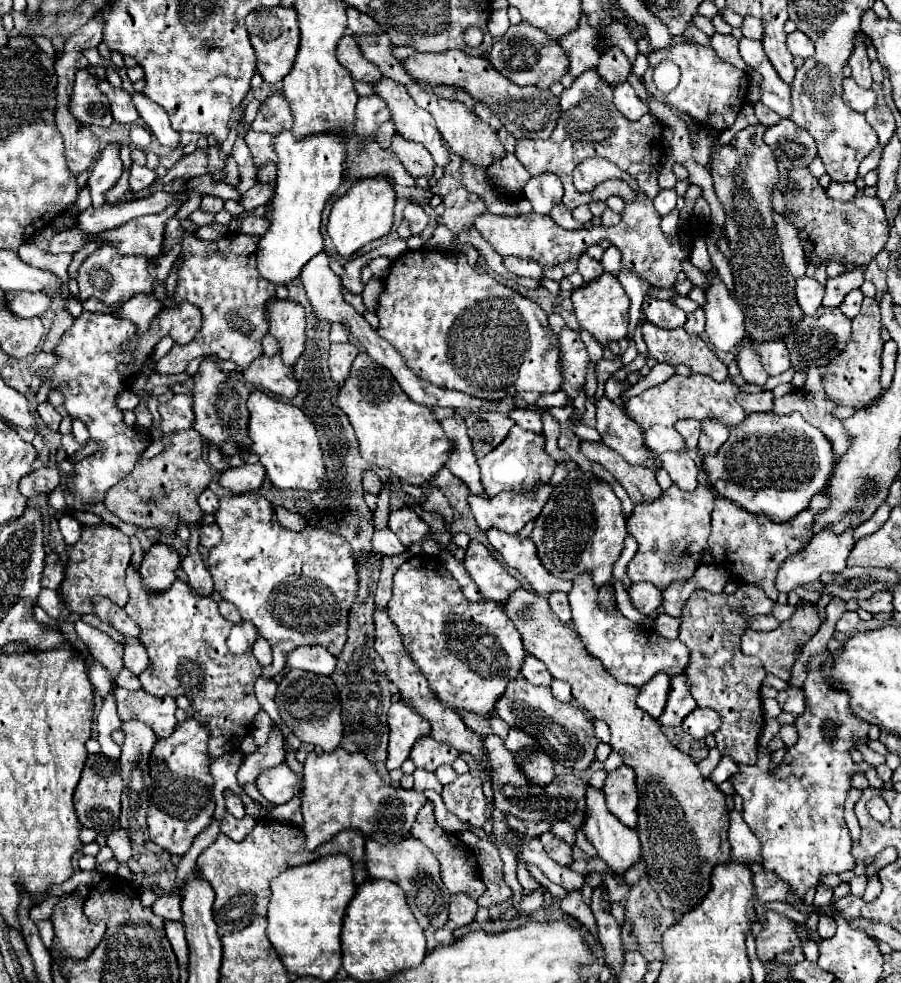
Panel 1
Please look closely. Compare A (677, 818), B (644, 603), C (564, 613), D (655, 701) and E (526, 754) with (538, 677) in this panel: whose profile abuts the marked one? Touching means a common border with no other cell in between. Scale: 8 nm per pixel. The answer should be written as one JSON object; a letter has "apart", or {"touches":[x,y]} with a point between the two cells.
{"A":{"touches":[542,663]},"B":"apart","C":"apart","D":"apart","E":"apart"}

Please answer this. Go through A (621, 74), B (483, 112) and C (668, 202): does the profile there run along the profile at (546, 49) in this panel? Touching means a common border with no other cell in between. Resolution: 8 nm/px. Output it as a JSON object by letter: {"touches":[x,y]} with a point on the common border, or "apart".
{"A":"apart","B":"apart","C":"apart"}

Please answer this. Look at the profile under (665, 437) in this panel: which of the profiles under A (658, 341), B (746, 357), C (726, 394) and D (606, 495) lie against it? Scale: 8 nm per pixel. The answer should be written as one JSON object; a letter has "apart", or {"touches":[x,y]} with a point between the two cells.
{"A":"apart","B":"apart","C":{"touches":[660,425]},"D":"apart"}

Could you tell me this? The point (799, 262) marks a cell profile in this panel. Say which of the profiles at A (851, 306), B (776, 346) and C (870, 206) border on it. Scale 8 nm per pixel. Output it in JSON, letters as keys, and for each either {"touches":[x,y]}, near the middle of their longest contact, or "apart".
{"A":"apart","B":"apart","C":{"touches":[798,237]}}

